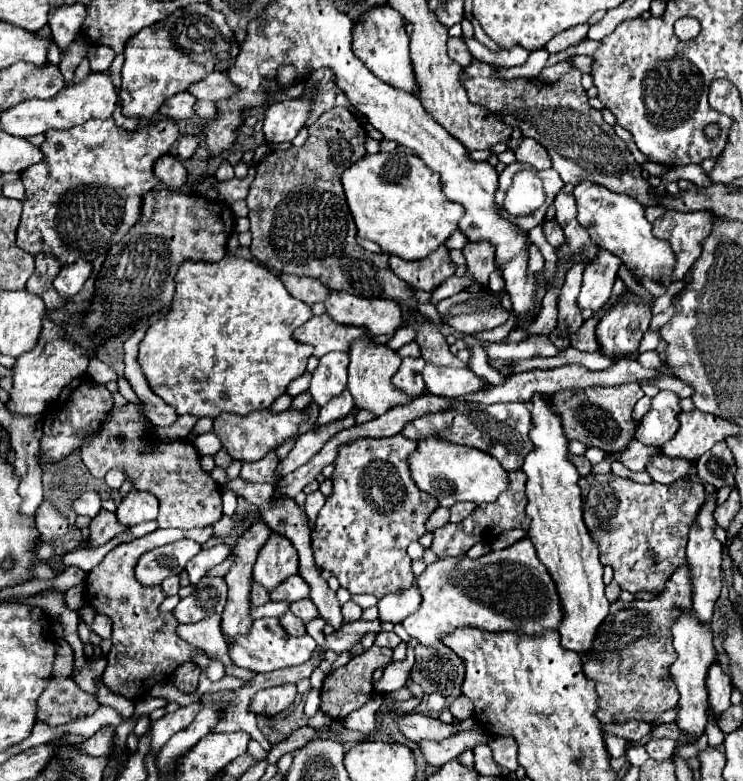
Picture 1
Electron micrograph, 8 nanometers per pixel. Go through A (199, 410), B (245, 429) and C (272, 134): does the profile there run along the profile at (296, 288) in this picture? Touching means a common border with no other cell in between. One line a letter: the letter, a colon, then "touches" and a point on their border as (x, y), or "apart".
A: touches (290, 292)
B: apart
C: apart

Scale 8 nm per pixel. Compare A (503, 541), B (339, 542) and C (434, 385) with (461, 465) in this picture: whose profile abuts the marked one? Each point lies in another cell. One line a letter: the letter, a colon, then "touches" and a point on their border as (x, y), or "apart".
A: apart
B: touches (414, 481)
C: apart

